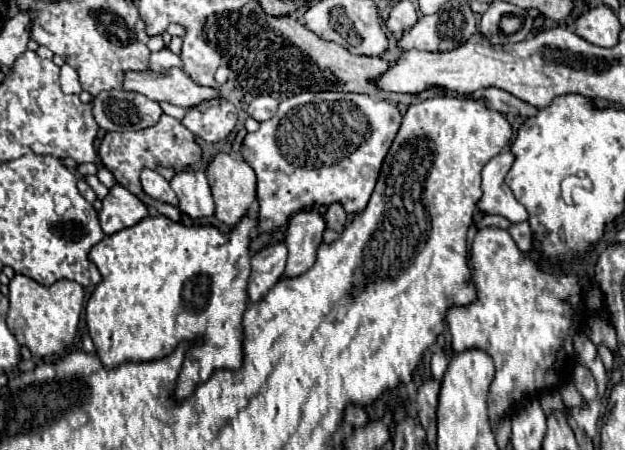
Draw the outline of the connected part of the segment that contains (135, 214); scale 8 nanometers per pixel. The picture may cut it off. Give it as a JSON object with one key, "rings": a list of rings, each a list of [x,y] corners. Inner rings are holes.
{"rings":[[[115,184],[103,198],[103,208],[99,212],[99,222],[105,234],[115,234],[117,230],[135,226],[145,218],[147,206],[129,190]]]}

